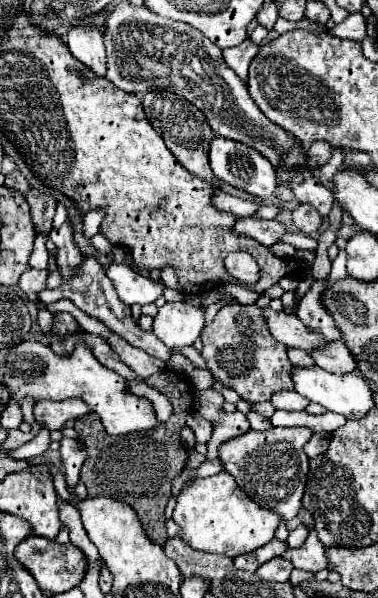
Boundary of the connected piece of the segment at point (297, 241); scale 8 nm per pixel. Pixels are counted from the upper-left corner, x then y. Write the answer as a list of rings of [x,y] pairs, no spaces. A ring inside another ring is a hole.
[[[285,234],[281,240],[301,250],[317,250],[317,240],[307,234]]]

